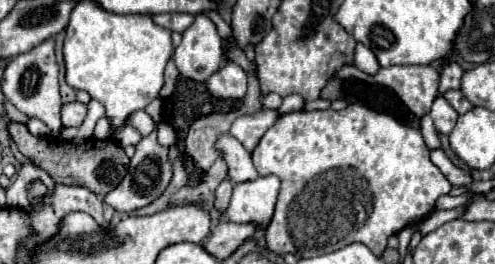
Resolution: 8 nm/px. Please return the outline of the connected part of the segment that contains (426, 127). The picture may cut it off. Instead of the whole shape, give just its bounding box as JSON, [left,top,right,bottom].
[420,114,442,150]

